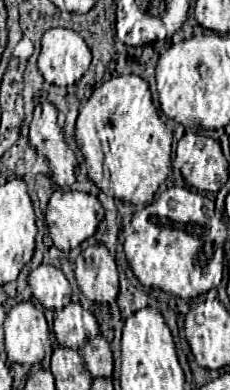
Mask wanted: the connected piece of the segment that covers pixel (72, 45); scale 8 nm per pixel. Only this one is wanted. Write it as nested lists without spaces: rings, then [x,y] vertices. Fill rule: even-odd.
[[[49,29],[41,39],[37,69],[47,83],[65,87],[83,77],[89,69],[91,51],[83,37],[71,29]]]

